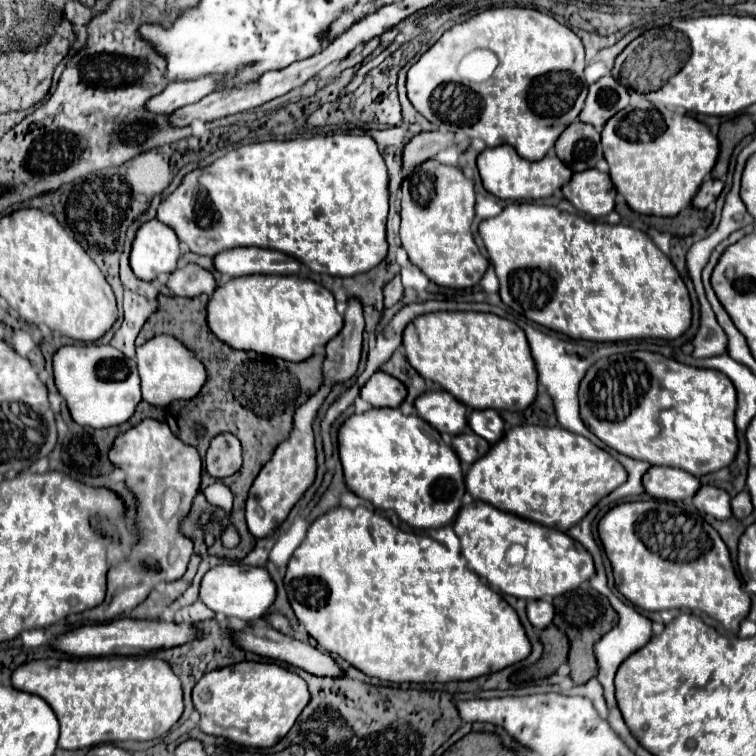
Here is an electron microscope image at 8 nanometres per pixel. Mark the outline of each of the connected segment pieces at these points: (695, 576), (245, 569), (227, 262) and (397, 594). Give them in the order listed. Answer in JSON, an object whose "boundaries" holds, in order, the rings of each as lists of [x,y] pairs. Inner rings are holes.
{"boundaries":[[[[666,500],[624,502],[602,516],[602,520],[598,522],[598,536],[612,564],[616,590],[636,608],[650,612],[690,608],[694,612],[704,612],[712,616],[730,634],[736,634],[740,622],[748,616],[750,598],[740,586],[740,580],[730,560],[730,552],[720,534],[702,518],[702,514],[694,506],[682,506]]],[[[220,564],[210,568],[200,582],[200,602],[204,602],[216,614],[224,614],[228,618],[240,618],[244,622],[262,618],[262,614],[272,606],[274,598],[276,598],[276,586],[266,568],[246,564]]],[[[234,248],[214,256],[214,268],[226,276],[242,274],[298,274],[300,262],[276,250]]],[[[338,506],[338,508],[328,510],[320,518],[316,518],[308,528],[308,536],[294,550],[294,554],[288,562],[284,586],[290,592],[288,600],[290,600],[290,606],[296,614],[296,618],[304,624],[308,634],[322,648],[326,648],[330,654],[338,654],[340,658],[348,660],[352,666],[362,670],[364,674],[376,676],[380,680],[398,682],[398,684],[402,684],[402,682],[472,680],[472,678],[478,678],[478,676],[484,676],[484,674],[490,674],[490,672],[498,672],[498,670],[502,670],[510,664],[516,664],[516,662],[524,660],[530,654],[530,642],[524,634],[524,628],[522,628],[516,612],[502,600],[502,596],[496,590],[492,590],[486,582],[482,582],[478,578],[478,574],[474,574],[466,568],[466,562],[458,552],[450,552],[444,544],[436,542],[430,536],[420,536],[420,534],[414,534],[414,532],[404,532],[400,528],[394,528],[386,518],[382,518],[380,514],[368,510],[366,506],[358,506],[354,510]]]]}

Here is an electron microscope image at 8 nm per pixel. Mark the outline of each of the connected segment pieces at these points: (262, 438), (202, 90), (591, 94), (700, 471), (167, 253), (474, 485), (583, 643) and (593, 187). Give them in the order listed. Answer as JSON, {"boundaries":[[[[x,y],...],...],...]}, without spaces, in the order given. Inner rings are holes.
{"boundaries":[[[[158,296],[158,308],[148,318],[144,328],[140,330],[136,338],[136,346],[142,346],[146,340],[168,334],[180,340],[190,352],[196,354],[198,360],[202,360],[208,380],[204,388],[194,396],[192,400],[174,400],[166,408],[166,422],[176,438],[180,438],[186,444],[194,444],[200,456],[204,456],[206,446],[210,440],[220,432],[232,432],[240,444],[242,444],[242,468],[222,482],[232,490],[234,494],[234,508],[236,502],[240,502],[244,512],[244,502],[248,496],[248,490],[262,470],[262,466],[272,458],[272,452],[276,446],[288,438],[288,432],[292,430],[292,414],[298,406],[302,406],[320,386],[322,380],[322,360],[324,352],[312,354],[308,360],[292,364],[280,358],[262,356],[256,352],[244,352],[234,350],[226,344],[222,344],[216,336],[212,336],[210,328],[206,326],[206,302],[208,296],[196,296],[196,298],[176,298],[176,296]],[[196,422],[202,422],[208,426],[208,432],[204,438],[196,438],[192,432],[192,426]]],[[[216,76],[200,78],[194,82],[176,82],[168,84],[164,92],[152,96],[146,104],[146,110],[152,114],[172,114],[176,108],[194,104],[208,96],[216,88]]],[[[604,76],[588,88],[586,104],[580,112],[580,122],[592,124],[596,130],[602,126],[630,102],[628,88],[622,86],[612,76]]],[[[626,352],[598,360],[588,368],[578,388],[580,418],[586,428],[616,452],[650,462],[652,466],[672,466],[700,478],[704,474],[726,468],[738,450],[734,410],[736,390],[728,376],[716,370],[686,366],[654,352]]],[[[148,220],[136,230],[130,250],[130,268],[140,280],[154,280],[160,274],[170,274],[178,260],[180,248],[172,228],[158,220]]],[[[514,426],[504,436],[490,446],[490,452],[476,460],[466,472],[466,492],[482,502],[492,504],[498,510],[524,516],[526,520],[538,522],[542,526],[566,532],[578,524],[592,506],[600,502],[608,492],[618,488],[626,480],[626,470],[608,452],[594,446],[584,436],[572,434],[560,426]]],[[[586,584],[566,592],[558,598],[554,598],[554,624],[568,636],[570,640],[570,652],[568,652],[568,664],[570,664],[570,678],[574,680],[574,684],[584,684],[588,682],[592,676],[596,676],[598,666],[596,666],[596,658],[592,652],[592,646],[608,632],[612,630],[612,626],[618,622],[616,612],[612,610],[610,602],[600,596],[596,590],[588,588]]],[[[596,168],[588,172],[576,172],[570,182],[564,184],[562,194],[578,212],[584,212],[592,218],[606,216],[614,210],[616,188],[610,176],[598,172]]]]}

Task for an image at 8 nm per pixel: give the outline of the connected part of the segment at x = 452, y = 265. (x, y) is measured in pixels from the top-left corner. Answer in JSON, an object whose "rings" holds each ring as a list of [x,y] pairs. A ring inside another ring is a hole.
{"rings":[[[434,158],[416,166],[412,176],[402,182],[402,248],[406,250],[410,262],[438,286],[470,288],[478,284],[488,268],[488,260],[478,252],[470,232],[470,224],[474,220],[474,200],[476,194],[472,180],[468,180],[460,168],[440,164]]]}

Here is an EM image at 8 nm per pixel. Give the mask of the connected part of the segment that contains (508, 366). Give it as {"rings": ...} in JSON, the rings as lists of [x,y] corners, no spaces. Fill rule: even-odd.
{"rings":[[[432,312],[422,314],[408,324],[402,336],[406,360],[420,376],[432,380],[456,400],[474,410],[524,410],[536,398],[536,368],[524,332],[510,320],[482,312]]]}

